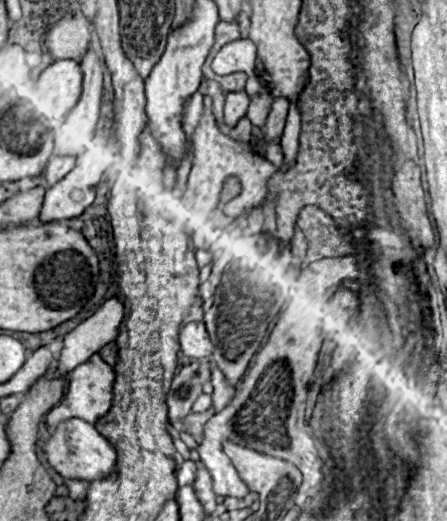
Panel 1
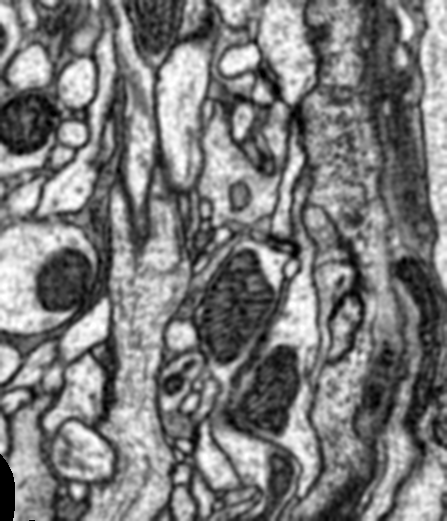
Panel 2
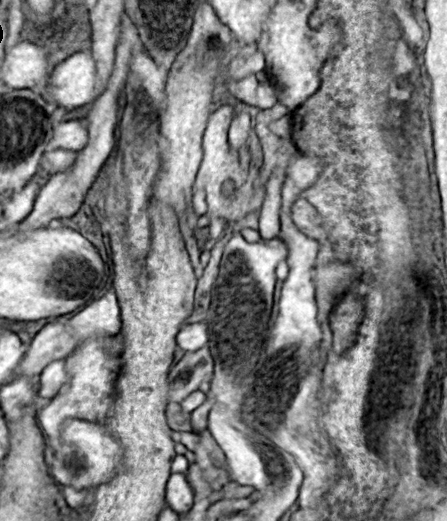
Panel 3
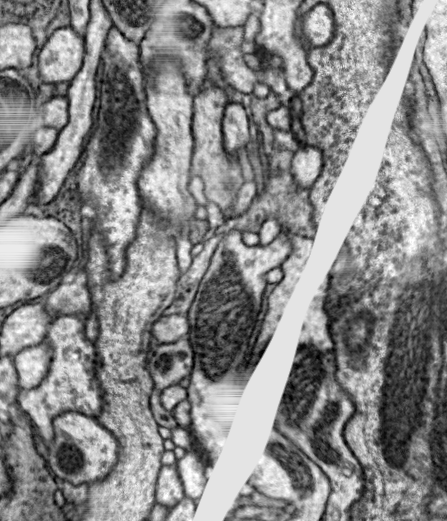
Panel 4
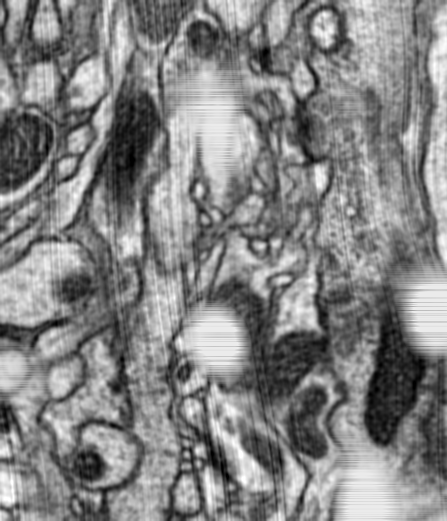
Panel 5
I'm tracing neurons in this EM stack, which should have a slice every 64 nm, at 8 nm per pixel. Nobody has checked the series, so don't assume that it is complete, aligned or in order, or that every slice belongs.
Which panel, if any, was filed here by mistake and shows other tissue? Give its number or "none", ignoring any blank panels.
none

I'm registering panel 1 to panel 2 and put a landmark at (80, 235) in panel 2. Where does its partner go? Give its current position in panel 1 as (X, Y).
(84, 239)

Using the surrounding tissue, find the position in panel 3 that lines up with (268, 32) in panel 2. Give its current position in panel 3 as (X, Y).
(272, 39)

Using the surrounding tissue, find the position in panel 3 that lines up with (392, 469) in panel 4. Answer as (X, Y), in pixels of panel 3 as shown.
(374, 457)

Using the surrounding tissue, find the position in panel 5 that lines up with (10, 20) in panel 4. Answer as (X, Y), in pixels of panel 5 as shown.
(34, 58)

